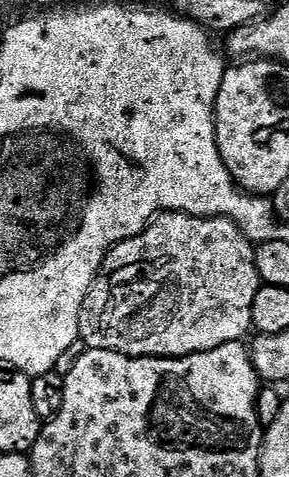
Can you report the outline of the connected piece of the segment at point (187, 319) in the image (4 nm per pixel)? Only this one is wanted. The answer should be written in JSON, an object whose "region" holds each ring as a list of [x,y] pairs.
{"region":[[[171,212],[157,214],[141,234],[119,242],[104,257],[100,273],[93,280],[80,313],[80,342],[90,350],[109,350],[129,354],[131,358],[185,358],[191,354],[201,354],[222,344],[247,339],[247,334],[252,330],[254,296],[258,296],[261,285],[260,273],[256,267],[256,246],[249,242],[246,235],[229,218],[195,218],[189,214]]]}

